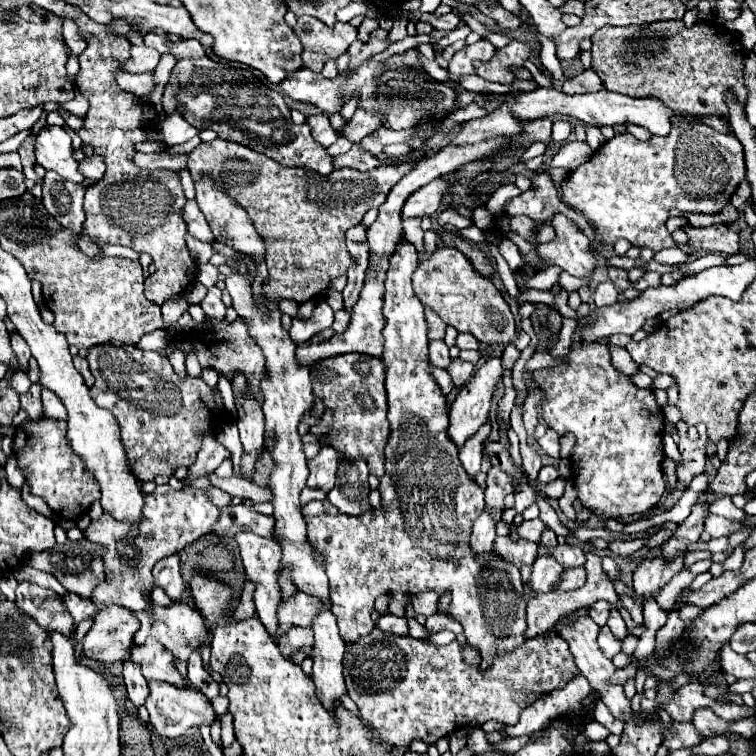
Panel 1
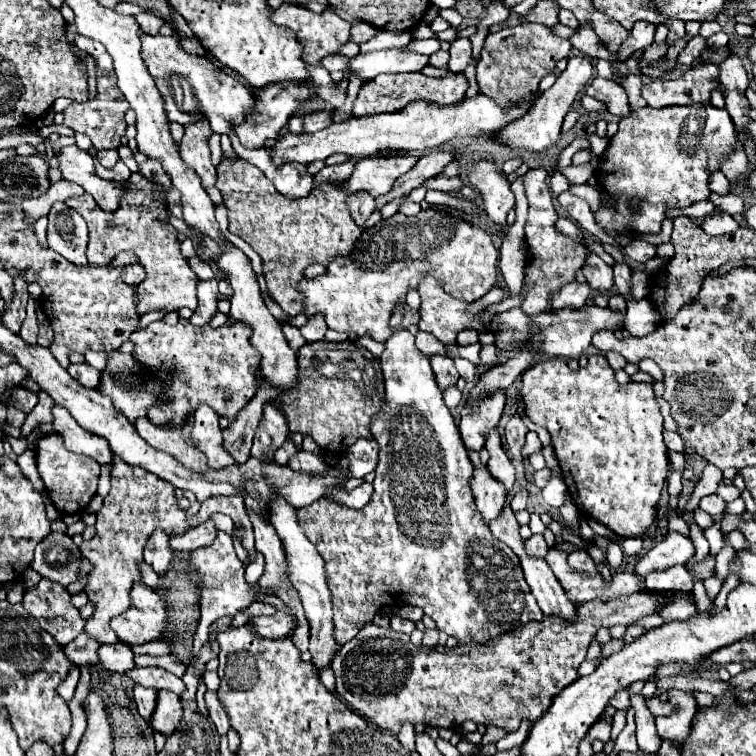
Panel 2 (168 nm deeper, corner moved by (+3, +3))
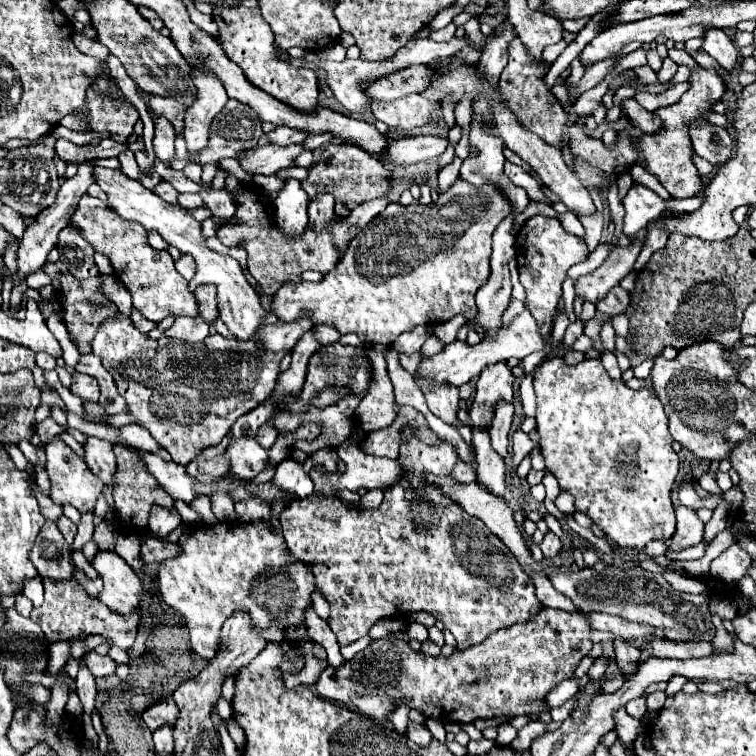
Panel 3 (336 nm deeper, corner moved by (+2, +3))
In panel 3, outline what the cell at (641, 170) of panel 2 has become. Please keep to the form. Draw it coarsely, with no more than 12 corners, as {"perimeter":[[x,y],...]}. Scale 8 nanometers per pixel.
{"perimeter":[[715,69],[655,111],[663,129],[637,141],[645,169],[675,199],[701,191],[687,123],[725,93]]}

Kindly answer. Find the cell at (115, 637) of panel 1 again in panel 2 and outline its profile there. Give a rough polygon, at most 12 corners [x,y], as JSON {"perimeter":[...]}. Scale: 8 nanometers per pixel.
{"perimeter":[[80,633],[64,647],[76,665],[100,665],[100,641]]}

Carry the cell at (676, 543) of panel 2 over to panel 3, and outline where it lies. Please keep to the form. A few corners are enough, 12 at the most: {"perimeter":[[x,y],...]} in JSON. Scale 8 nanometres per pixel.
{"perimeter":[[677,507],[671,551],[701,543],[705,523],[697,511]]}

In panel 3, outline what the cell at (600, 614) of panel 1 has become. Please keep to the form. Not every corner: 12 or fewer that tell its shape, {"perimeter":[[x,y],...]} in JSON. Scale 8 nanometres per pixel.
{"perimeter":[[543,607],[451,657],[377,639],[315,683],[387,721],[539,715],[591,651]]}

